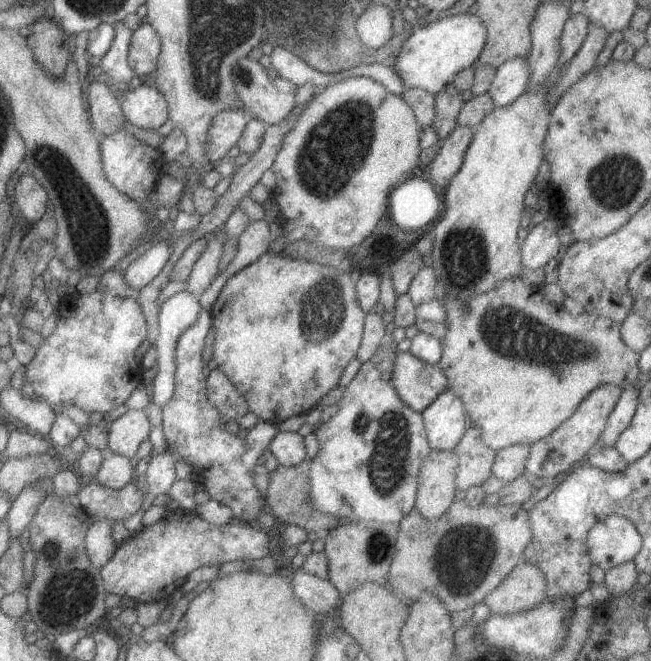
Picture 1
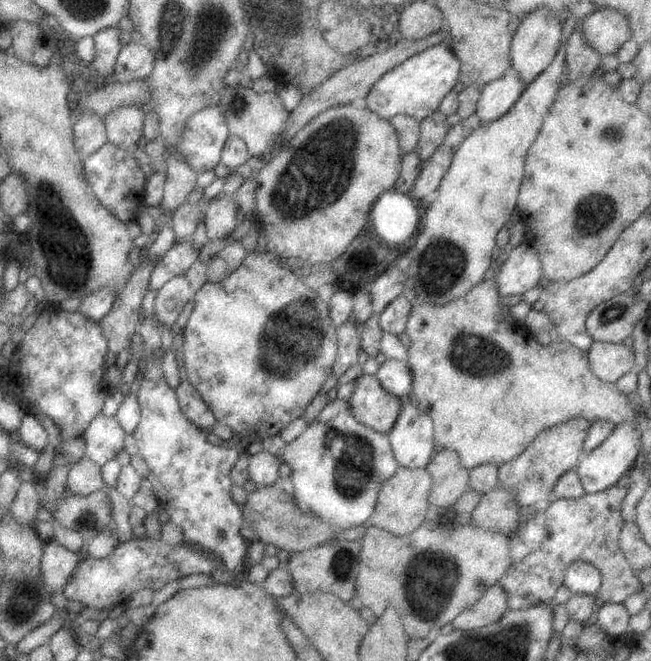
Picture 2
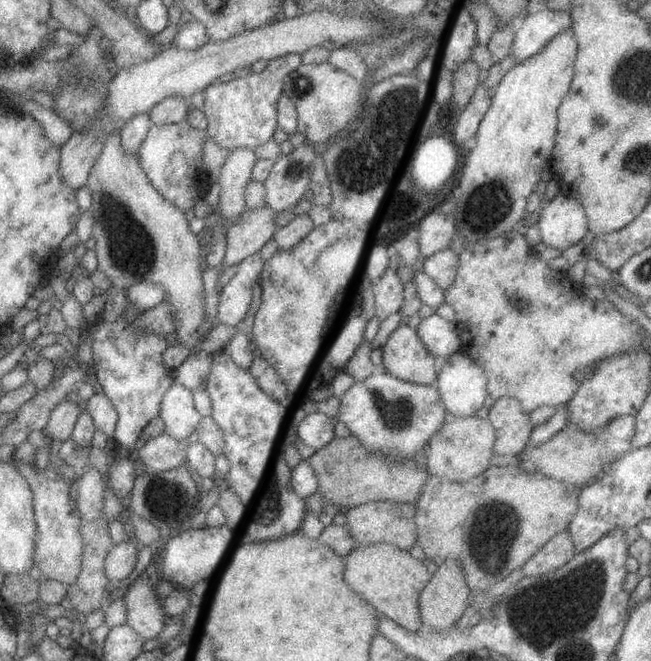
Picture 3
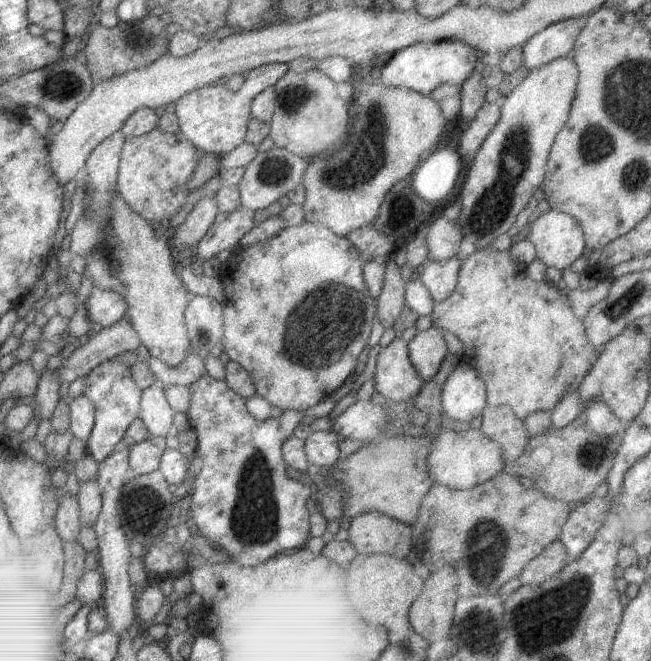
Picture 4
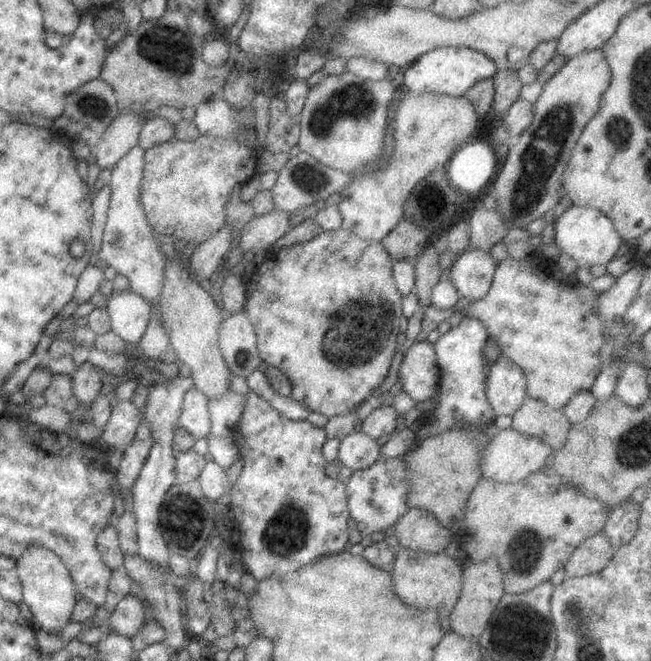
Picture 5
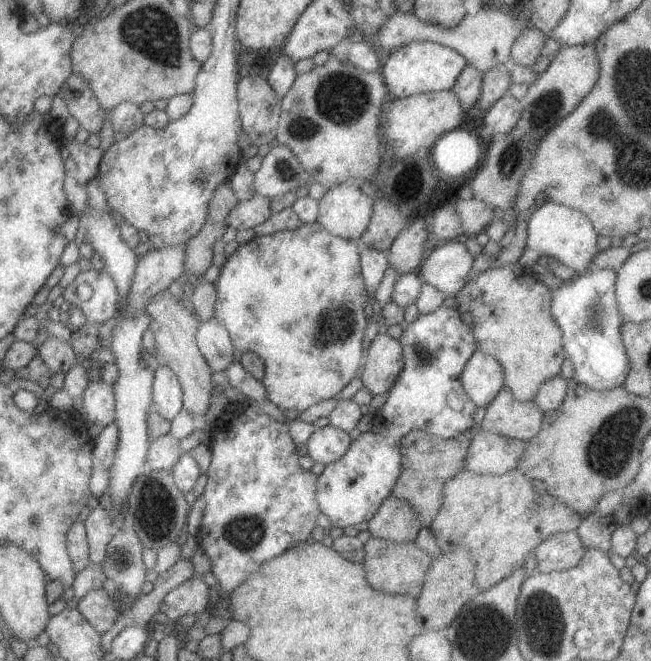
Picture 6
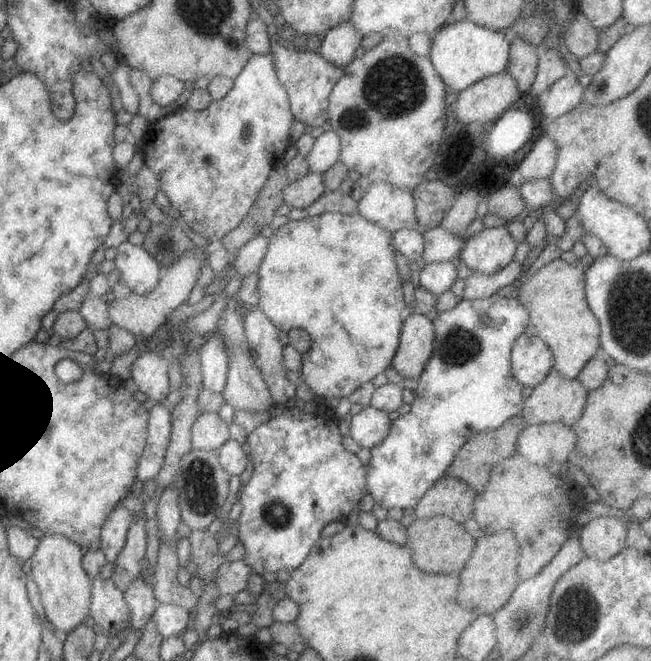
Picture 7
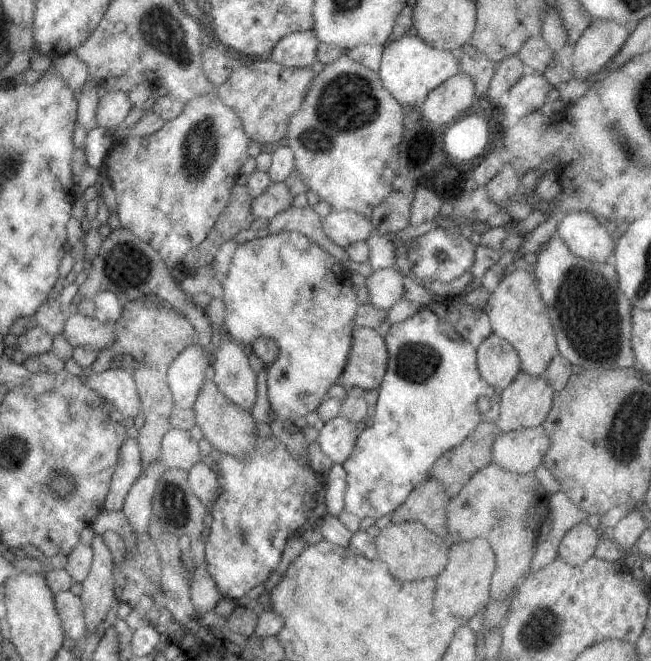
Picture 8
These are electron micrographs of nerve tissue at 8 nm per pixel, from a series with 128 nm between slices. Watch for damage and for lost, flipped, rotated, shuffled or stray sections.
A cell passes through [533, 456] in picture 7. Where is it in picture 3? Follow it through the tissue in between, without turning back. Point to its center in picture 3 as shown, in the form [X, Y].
[463, 449]

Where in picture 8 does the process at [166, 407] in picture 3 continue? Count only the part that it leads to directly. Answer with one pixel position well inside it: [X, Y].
[189, 372]

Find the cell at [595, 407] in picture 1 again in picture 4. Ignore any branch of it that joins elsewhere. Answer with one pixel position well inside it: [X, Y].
[621, 378]

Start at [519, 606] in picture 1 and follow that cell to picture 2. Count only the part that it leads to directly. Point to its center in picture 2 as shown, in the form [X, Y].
[494, 605]

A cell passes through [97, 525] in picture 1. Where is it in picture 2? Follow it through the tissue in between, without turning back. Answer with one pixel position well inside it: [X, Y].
[58, 565]

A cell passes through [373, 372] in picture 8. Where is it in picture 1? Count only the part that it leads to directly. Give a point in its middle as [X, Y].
[418, 383]

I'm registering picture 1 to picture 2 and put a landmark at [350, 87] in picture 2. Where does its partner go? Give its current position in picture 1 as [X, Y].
[370, 63]

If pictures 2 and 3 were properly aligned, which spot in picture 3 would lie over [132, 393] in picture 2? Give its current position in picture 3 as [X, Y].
[197, 372]

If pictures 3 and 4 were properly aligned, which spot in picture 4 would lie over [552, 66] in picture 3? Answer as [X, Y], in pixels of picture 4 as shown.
[549, 85]

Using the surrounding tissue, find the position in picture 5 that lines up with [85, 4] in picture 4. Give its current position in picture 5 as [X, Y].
[105, 17]

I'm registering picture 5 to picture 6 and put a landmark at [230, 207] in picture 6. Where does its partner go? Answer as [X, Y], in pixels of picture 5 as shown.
[256, 216]

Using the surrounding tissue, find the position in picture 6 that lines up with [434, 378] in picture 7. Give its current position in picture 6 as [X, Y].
[394, 391]

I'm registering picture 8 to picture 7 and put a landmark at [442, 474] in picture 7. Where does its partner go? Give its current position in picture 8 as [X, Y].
[405, 487]

